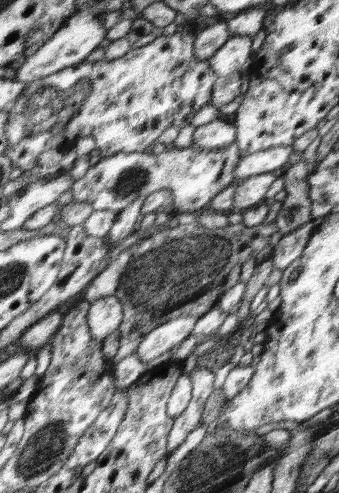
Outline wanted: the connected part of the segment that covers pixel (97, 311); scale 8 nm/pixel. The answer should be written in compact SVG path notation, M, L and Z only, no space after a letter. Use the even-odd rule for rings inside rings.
M117 295L106 296L93 303L91 307L89 323L93 329L93 335L104 341L112 332L120 328L124 323L124 304Z

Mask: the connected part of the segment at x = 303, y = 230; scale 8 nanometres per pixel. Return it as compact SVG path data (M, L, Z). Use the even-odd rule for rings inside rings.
M312 221L300 226L297 230L284 235L278 243L272 243L272 263L275 269L284 271L293 265L315 234L316 226Z

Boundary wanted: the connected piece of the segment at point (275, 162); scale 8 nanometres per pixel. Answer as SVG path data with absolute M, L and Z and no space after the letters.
M278 146L240 157L234 169L234 182L238 184L263 172L281 173L288 167L288 160L294 151L292 146Z

